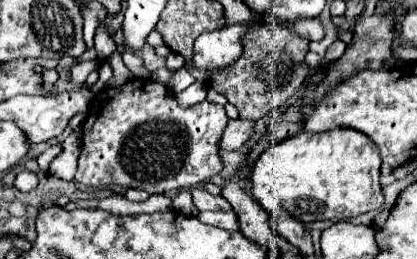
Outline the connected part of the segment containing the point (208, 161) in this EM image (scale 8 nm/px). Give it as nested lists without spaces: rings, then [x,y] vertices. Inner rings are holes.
[[[131,79],[121,85],[117,93],[111,95],[107,101],[93,101],[83,123],[83,139],[75,181],[95,189],[107,185],[123,185],[147,191],[149,195],[205,183],[223,169],[223,161],[219,157],[219,139],[227,121],[229,117],[221,105],[203,101],[199,105],[181,107],[171,95],[171,89],[163,87],[163,83],[155,83],[153,79]]]

